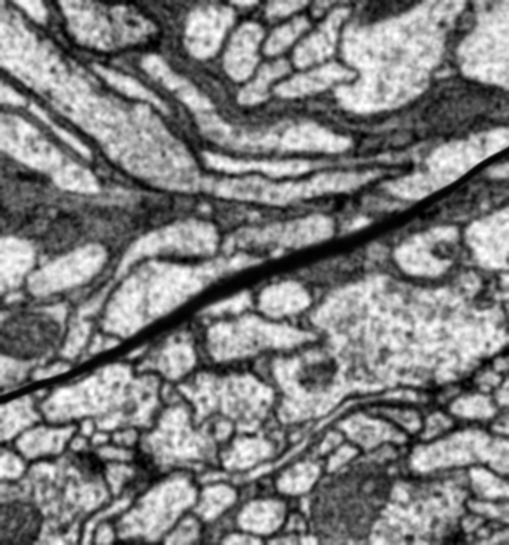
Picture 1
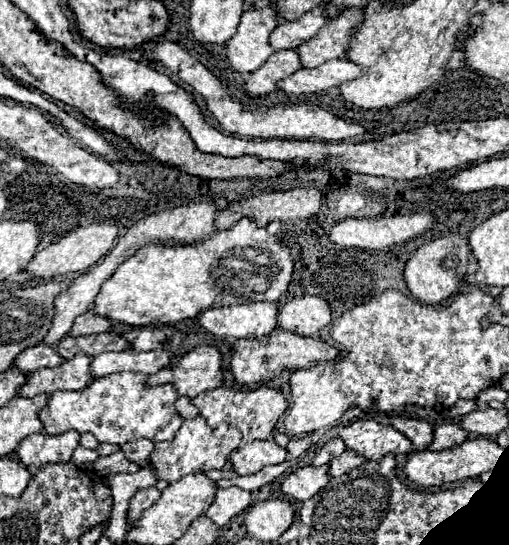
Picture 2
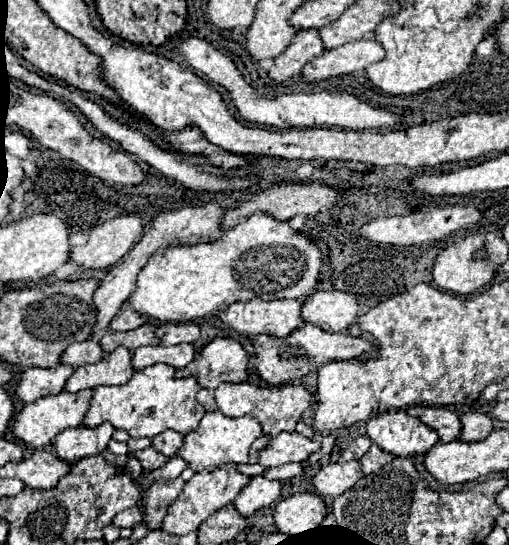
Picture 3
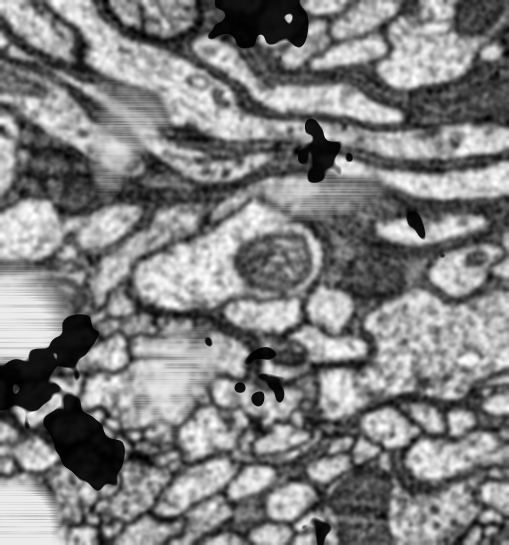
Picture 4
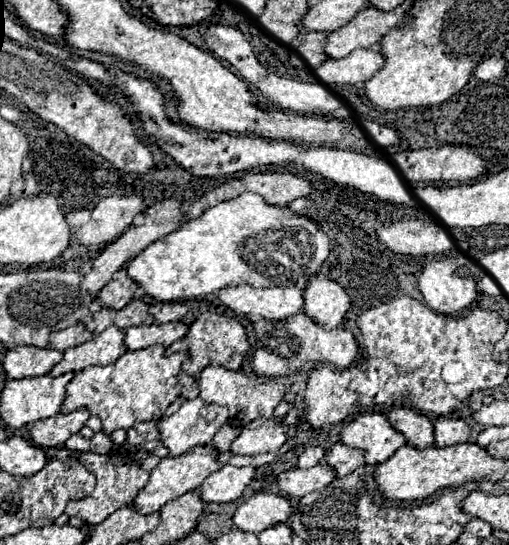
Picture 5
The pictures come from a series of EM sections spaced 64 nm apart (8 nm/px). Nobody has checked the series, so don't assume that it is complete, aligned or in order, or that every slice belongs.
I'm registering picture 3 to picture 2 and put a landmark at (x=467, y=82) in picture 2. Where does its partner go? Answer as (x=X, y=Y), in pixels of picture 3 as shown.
(x=488, y=72)

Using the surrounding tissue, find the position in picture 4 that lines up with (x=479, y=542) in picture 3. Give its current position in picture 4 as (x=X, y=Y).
(x=455, y=537)

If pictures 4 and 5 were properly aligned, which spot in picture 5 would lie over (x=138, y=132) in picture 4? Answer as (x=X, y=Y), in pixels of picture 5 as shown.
(x=135, y=122)

